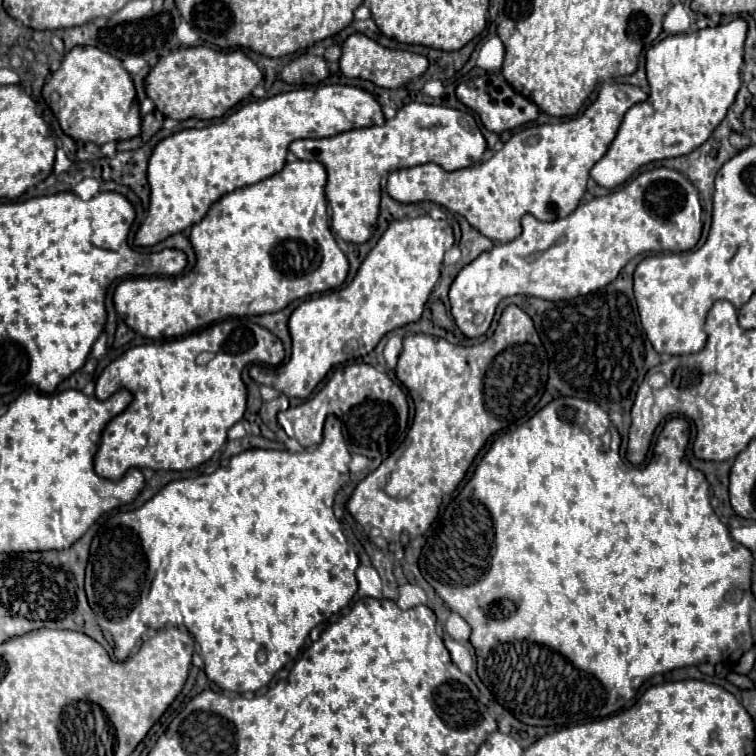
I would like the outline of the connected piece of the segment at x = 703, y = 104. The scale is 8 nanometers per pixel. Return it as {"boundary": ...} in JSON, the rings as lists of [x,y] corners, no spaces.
{"boundary":[[[735,19],[727,25],[719,27],[707,27],[695,33],[681,33],[681,35],[669,35],[661,39],[659,43],[651,45],[647,49],[647,81],[649,81],[649,97],[645,103],[633,105],[625,117],[623,123],[611,141],[607,153],[593,165],[591,177],[607,189],[615,189],[623,185],[641,165],[647,165],[651,161],[669,159],[687,155],[699,145],[703,145],[713,129],[723,121],[727,109],[735,101],[735,95],[741,87],[741,63],[743,63],[743,43],[745,43],[747,23],[743,19]]]}

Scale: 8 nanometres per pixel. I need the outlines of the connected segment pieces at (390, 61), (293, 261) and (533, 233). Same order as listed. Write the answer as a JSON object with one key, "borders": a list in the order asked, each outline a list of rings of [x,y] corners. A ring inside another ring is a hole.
{"borders":[[[[355,33],[343,45],[343,55],[339,59],[339,67],[345,77],[361,77],[361,79],[375,83],[377,87],[397,89],[397,87],[409,83],[413,77],[423,75],[429,67],[429,61],[425,55],[411,53],[411,51],[399,51],[399,49],[387,49],[387,47],[375,43],[373,39],[365,37],[363,33]]],[[[297,159],[287,163],[281,173],[275,173],[273,177],[223,195],[211,205],[207,215],[191,227],[189,241],[197,253],[195,267],[187,275],[121,281],[113,295],[115,311],[133,331],[161,341],[183,337],[225,317],[275,313],[293,299],[341,287],[347,279],[349,263],[329,231],[325,181],[327,173],[319,161]]],[[[657,167],[641,173],[639,177],[625,183],[625,187],[605,195],[595,197],[591,203],[581,203],[571,215],[555,221],[539,221],[533,215],[523,215],[521,219],[523,233],[503,245],[495,245],[493,249],[481,253],[477,261],[465,265],[449,289],[451,315],[465,337],[481,337],[495,315],[497,303],[509,295],[533,295],[547,301],[563,301],[575,297],[595,293],[597,289],[609,285],[619,271],[639,253],[645,251],[689,251],[697,245],[701,237],[701,203],[699,193],[693,183],[675,169]],[[473,315],[485,315],[485,321],[477,327],[473,325]]]]}

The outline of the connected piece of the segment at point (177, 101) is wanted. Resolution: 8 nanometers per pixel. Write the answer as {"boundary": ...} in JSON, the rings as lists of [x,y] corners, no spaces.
{"boundary":[[[185,47],[169,53],[167,57],[161,57],[159,63],[151,69],[147,75],[147,93],[157,103],[157,109],[171,119],[219,119],[229,109],[233,109],[237,103],[247,99],[251,91],[263,81],[263,73],[257,67],[253,59],[249,59],[241,49],[235,51],[217,51],[211,47]]]}

